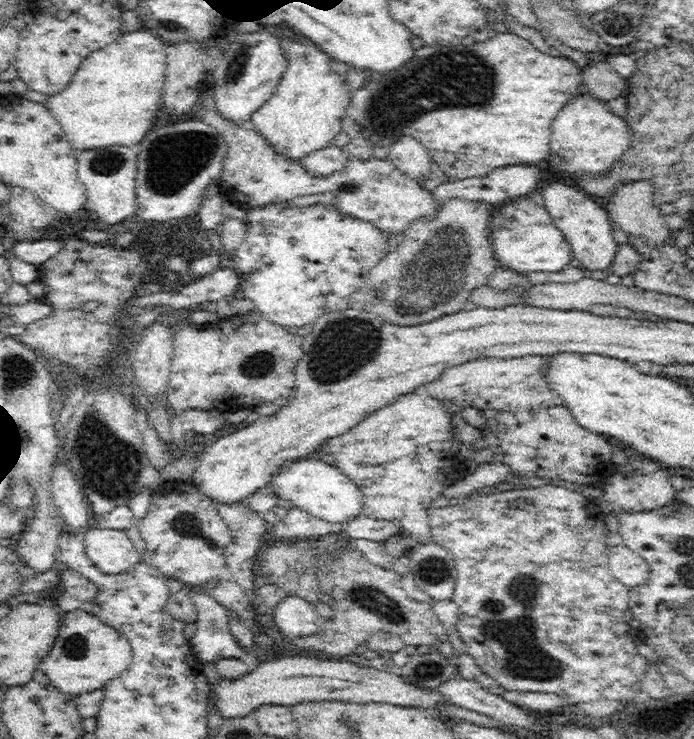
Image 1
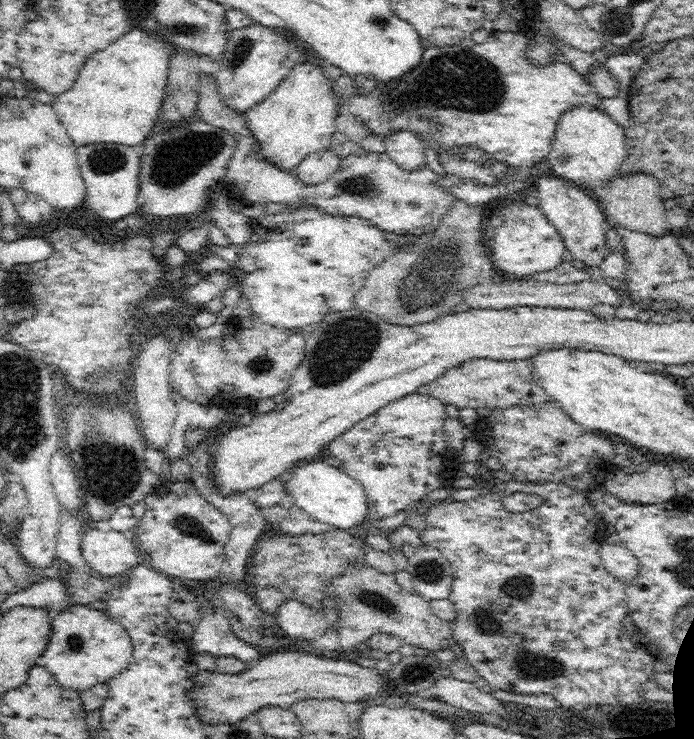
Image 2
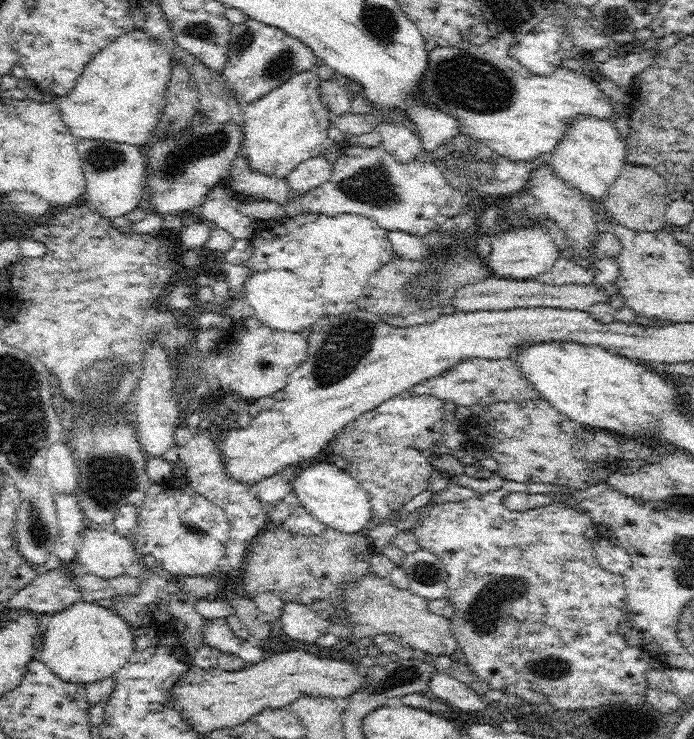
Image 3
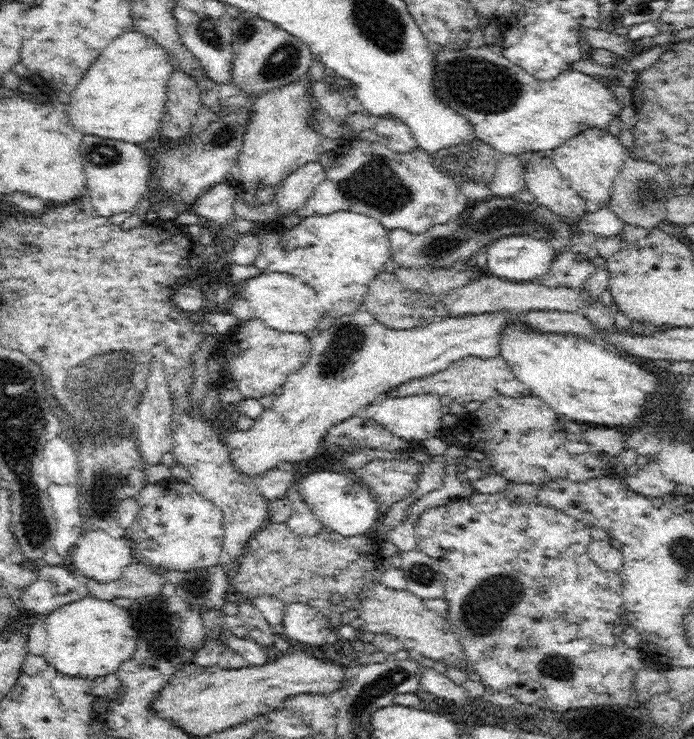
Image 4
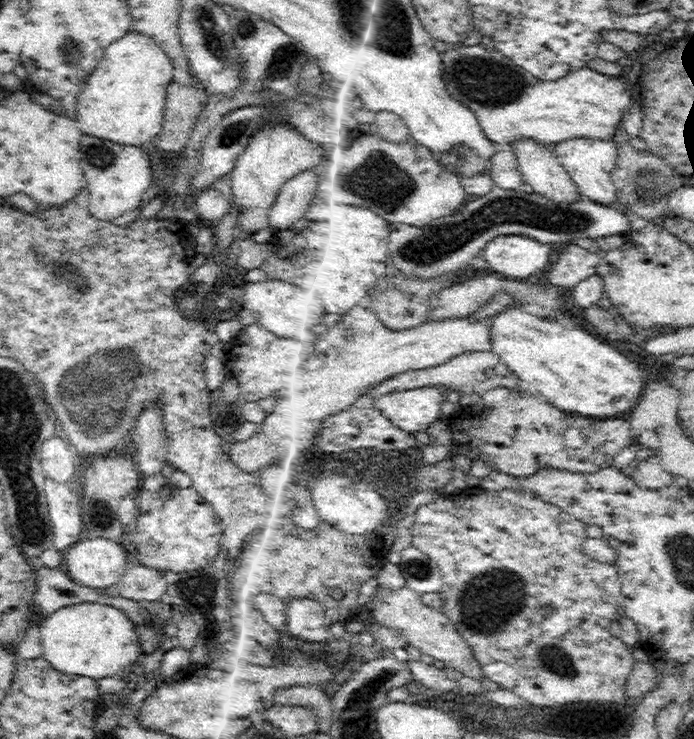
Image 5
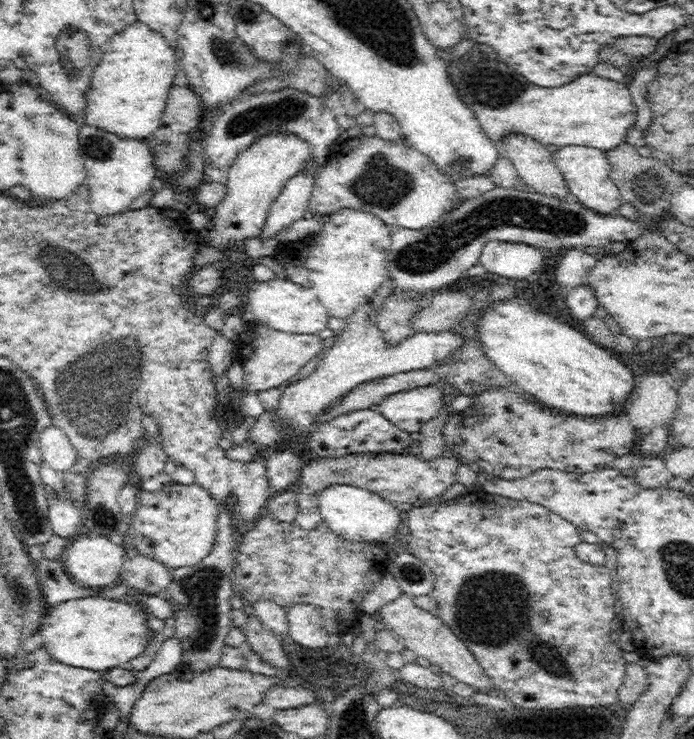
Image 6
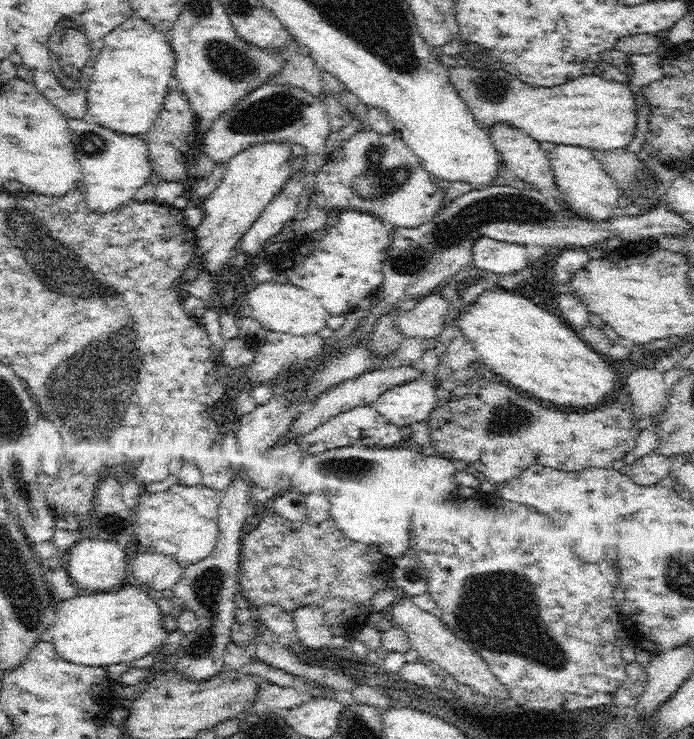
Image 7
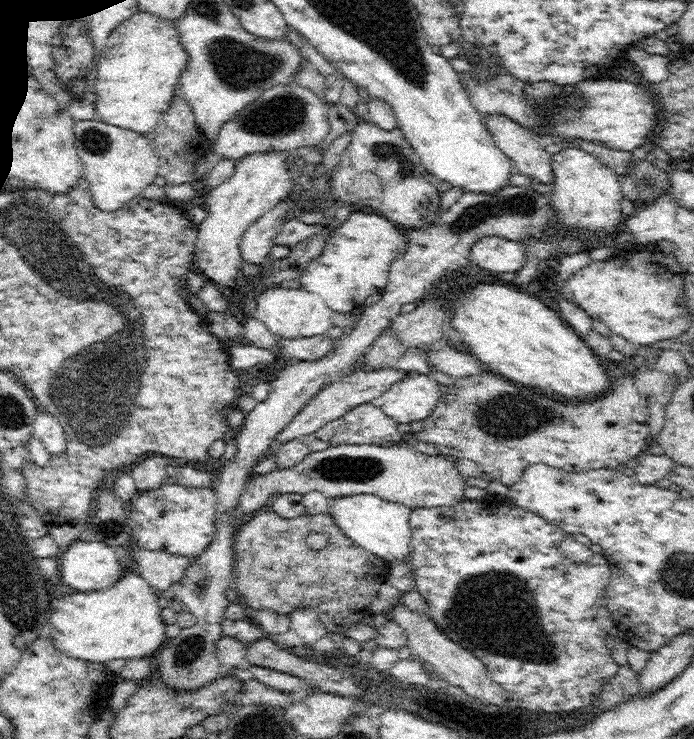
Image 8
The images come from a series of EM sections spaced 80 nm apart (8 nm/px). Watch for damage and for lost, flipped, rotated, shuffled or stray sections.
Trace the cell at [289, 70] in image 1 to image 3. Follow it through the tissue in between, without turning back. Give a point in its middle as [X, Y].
[291, 124]

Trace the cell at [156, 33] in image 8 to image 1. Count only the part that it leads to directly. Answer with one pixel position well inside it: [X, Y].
[112, 102]

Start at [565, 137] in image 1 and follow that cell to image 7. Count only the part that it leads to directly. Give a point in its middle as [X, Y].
[589, 191]

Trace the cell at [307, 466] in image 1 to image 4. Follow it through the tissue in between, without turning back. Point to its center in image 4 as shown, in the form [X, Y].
[349, 509]

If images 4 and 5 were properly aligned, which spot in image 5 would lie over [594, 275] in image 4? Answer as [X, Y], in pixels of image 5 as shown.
[595, 271]

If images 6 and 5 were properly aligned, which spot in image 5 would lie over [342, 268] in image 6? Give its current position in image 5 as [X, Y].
[342, 264]

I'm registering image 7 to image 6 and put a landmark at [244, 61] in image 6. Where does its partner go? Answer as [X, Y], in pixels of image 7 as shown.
[239, 60]

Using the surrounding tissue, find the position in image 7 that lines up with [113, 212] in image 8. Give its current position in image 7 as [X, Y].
[108, 211]

